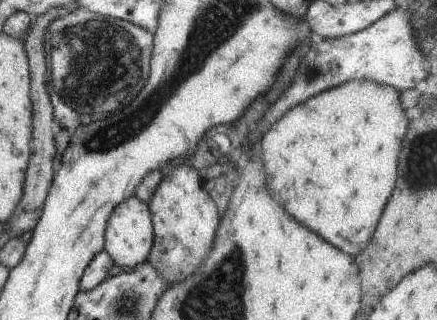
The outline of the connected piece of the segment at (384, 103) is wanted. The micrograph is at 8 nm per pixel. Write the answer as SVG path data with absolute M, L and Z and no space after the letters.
M348 80L292 106L259 138L265 182L273 198L297 222L349 256L367 246L397 178L398 154L409 122L399 103L400 93L370 80Z

